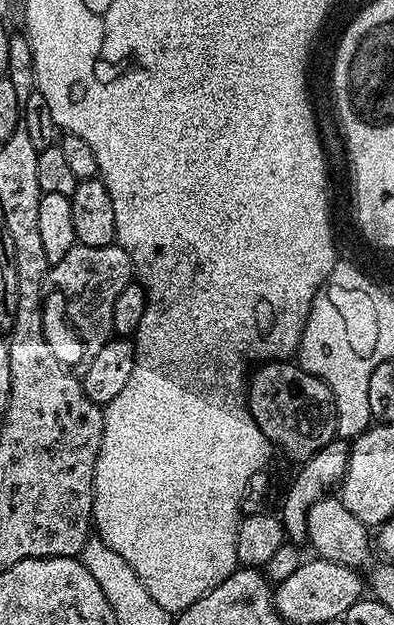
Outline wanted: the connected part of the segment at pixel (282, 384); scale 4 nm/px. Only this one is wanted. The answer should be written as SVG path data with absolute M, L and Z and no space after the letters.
M270 361L252 372L249 386L251 417L270 444L296 461L309 459L337 438L337 414L331 389L293 361Z

